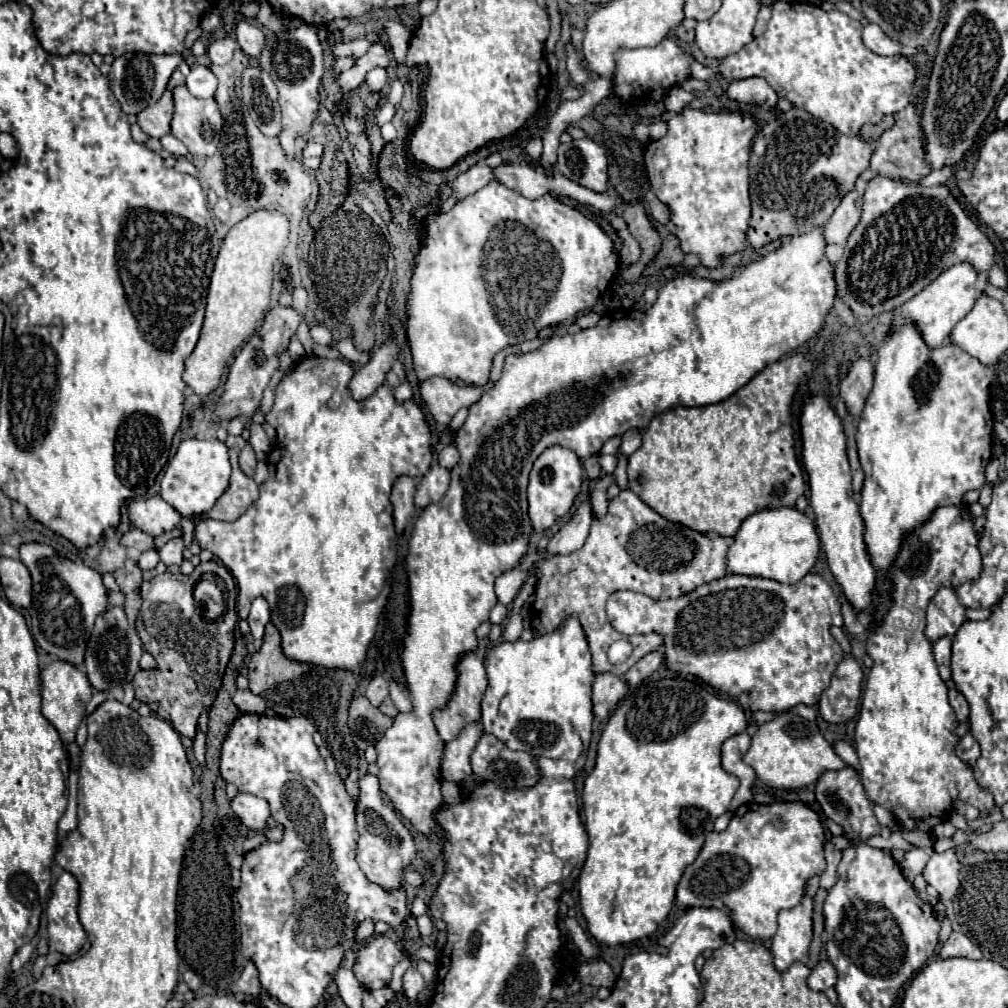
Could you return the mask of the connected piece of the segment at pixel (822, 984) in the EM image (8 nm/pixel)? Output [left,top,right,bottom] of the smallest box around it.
[809,960,837,992]

